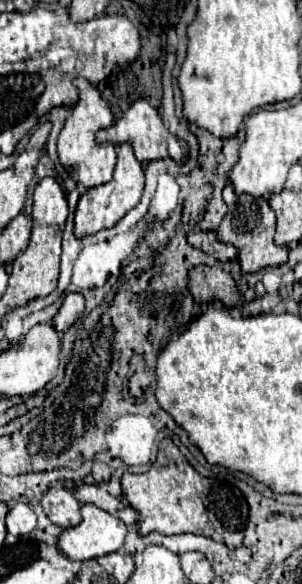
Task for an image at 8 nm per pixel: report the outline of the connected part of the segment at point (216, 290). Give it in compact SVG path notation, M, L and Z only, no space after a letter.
M199 265L189 271L189 291L197 303L207 305L209 301L221 301L225 307L235 307L239 293L231 273L217 267Z

